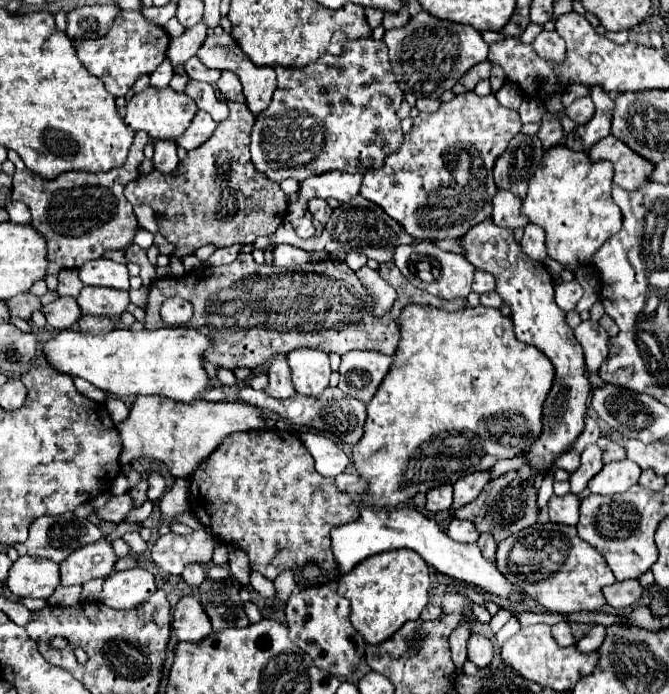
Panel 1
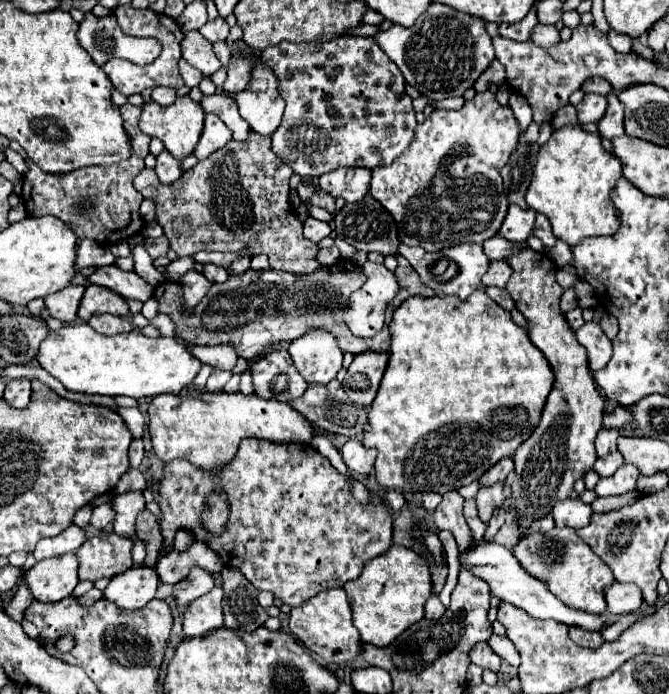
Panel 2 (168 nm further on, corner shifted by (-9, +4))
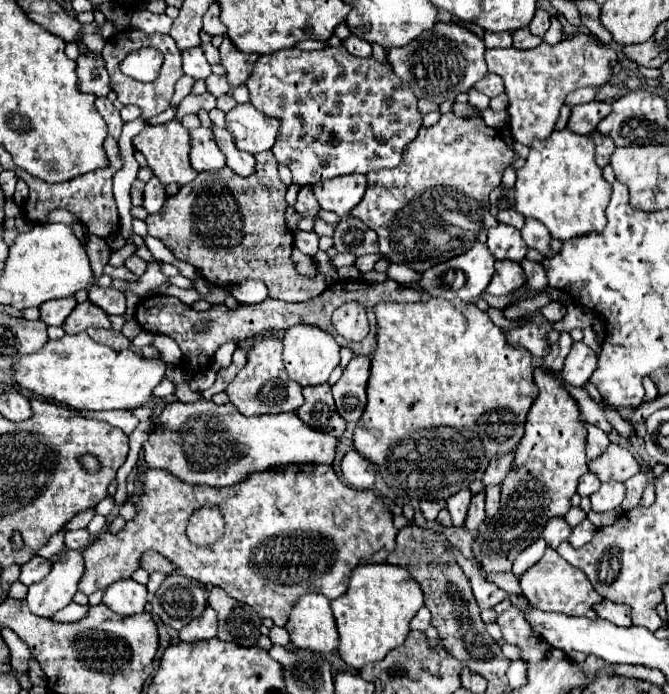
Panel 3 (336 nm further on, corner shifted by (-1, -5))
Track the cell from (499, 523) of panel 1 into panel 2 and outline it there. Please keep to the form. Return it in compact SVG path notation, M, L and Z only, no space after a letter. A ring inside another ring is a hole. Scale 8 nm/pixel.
M496 483L492 487L482 487L476 495L476 507L478 507L478 513L480 513L480 519L484 523L490 521L492 513L502 507L506 501L504 497L504 483Z

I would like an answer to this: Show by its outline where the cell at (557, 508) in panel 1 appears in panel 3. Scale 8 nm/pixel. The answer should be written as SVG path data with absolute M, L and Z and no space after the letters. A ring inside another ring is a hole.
M550 518L548 524L546 524L546 528L544 528L544 532L542 532L542 538L546 540L546 544L550 548L556 550L558 544L566 542L570 534L572 534L572 528L562 518Z

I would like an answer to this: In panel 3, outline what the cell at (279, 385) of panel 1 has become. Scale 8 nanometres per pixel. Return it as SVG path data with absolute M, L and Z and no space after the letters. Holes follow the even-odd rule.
M276 336L256 338L250 352L246 366L236 374L236 378L226 386L228 400L246 416L262 416L262 414L280 414L298 410L304 404L302 386L294 384L290 376L286 376L284 362L282 362L282 340Z

